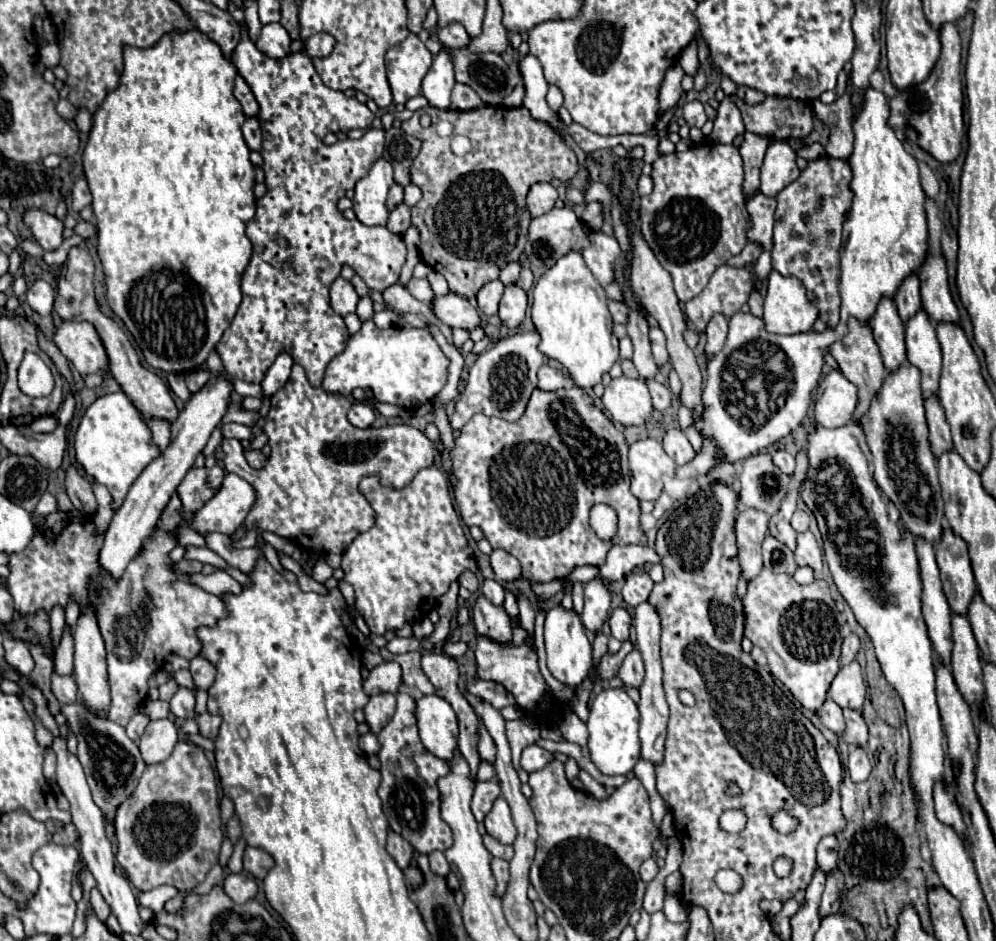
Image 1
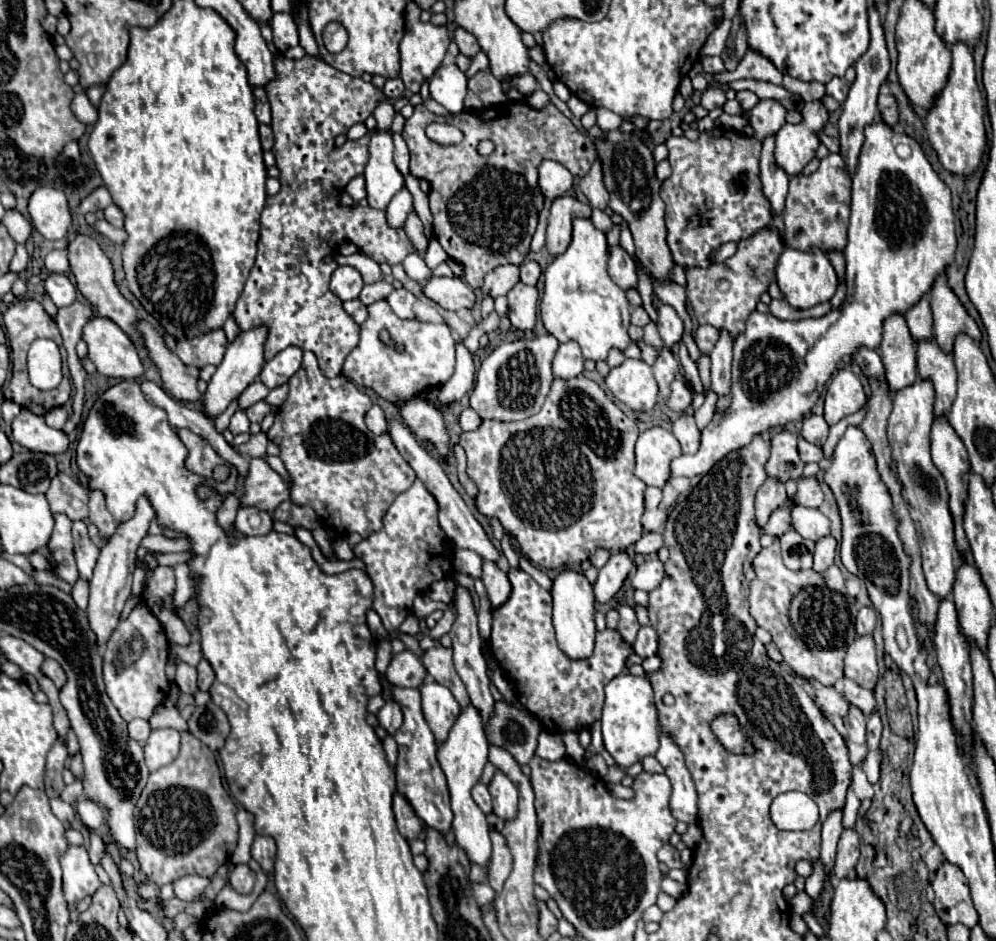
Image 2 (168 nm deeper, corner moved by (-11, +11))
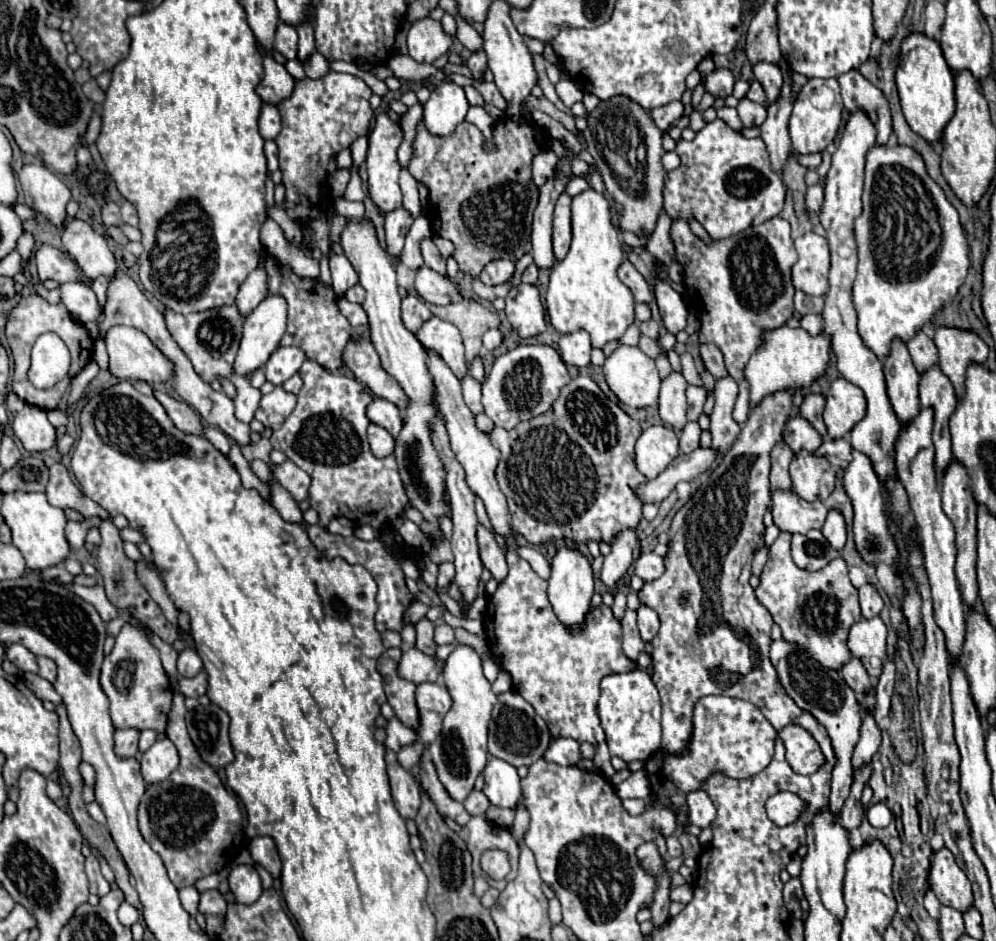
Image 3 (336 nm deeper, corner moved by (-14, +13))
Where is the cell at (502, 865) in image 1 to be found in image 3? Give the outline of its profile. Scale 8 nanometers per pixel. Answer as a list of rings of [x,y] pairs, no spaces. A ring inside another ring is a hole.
[[[472,816],[470,822],[466,824],[468,828],[468,850],[474,858],[474,874],[476,876],[482,876],[488,880],[488,884],[492,888],[498,888],[502,890],[514,876],[516,876],[516,868],[518,868],[518,844],[514,842],[514,838],[510,836],[510,832],[506,828],[500,828],[492,822],[488,822],[486,818],[482,816]],[[486,850],[502,850],[508,854],[508,860],[510,860],[510,866],[512,866],[512,872],[504,878],[504,880],[492,880],[482,868],[480,868],[480,858]]]

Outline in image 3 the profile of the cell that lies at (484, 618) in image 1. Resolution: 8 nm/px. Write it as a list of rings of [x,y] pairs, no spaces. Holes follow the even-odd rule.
[[[478,526],[478,546],[480,546],[480,558],[482,558],[484,568],[488,568],[492,578],[500,584],[506,578],[506,574],[508,574],[506,558],[498,550],[492,532],[488,532],[484,526]]]

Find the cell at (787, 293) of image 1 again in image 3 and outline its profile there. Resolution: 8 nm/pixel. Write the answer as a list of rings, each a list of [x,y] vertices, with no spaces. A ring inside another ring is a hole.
[[[806,232],[794,240],[798,260],[792,266],[792,284],[808,296],[824,296],[828,292],[830,252],[826,238]]]

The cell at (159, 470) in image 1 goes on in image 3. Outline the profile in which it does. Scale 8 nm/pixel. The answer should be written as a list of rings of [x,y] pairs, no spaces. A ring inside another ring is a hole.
[[[268,296],[264,298],[254,310],[252,314],[244,320],[244,334],[240,340],[240,348],[234,360],[234,374],[238,376],[248,376],[252,372],[256,372],[258,368],[262,368],[266,364],[266,360],[270,358],[270,354],[278,348],[278,342],[282,338],[282,334],[286,332],[286,300],[278,298],[278,296]]]

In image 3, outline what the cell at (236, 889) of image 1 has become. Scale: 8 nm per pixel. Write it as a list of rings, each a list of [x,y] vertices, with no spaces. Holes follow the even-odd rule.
[[[246,864],[234,866],[234,868],[230,870],[228,882],[230,882],[230,890],[234,892],[236,900],[242,902],[242,904],[252,904],[252,902],[256,902],[256,900],[260,898],[260,894],[262,894],[260,876],[258,876],[258,872],[254,870],[254,866],[246,866]]]

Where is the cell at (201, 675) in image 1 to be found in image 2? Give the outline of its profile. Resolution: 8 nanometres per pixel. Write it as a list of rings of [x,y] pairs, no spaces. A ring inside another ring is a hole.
[[[203,658],[199,664],[197,664],[197,672],[199,672],[199,690],[209,690],[213,680],[215,680],[215,672],[213,668],[209,666],[209,662]]]

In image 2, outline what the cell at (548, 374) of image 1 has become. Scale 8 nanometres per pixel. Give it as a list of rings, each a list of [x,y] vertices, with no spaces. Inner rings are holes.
[[[565,342],[559,344],[559,350],[553,360],[555,378],[575,378],[583,372],[583,354],[579,344]]]

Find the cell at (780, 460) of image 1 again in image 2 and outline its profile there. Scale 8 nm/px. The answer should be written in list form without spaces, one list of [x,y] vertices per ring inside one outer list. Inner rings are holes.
[[[799,438],[799,456],[803,462],[817,462],[819,464],[821,460],[825,460],[823,450],[819,446],[803,440],[803,438]]]

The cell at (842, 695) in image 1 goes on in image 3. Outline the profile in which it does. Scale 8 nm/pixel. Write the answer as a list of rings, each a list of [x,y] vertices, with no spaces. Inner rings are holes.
[[[880,618],[860,620],[850,628],[848,648],[854,658],[858,658],[870,678],[876,678],[882,672],[882,664],[886,660],[886,626]]]

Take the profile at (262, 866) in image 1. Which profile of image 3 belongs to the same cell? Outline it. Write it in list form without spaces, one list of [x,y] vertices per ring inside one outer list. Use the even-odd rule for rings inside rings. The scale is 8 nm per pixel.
[[[256,836],[250,840],[250,854],[254,858],[256,864],[264,866],[274,878],[280,876],[280,868],[282,868],[282,862],[280,862],[280,856],[278,856],[278,850],[276,850],[276,844],[270,836]]]

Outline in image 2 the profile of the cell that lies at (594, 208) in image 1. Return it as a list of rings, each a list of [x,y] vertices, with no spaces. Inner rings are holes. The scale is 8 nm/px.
[[[593,210],[593,216],[591,216],[593,224],[601,230],[601,232],[609,232],[615,224],[611,222],[611,218],[605,214],[605,212],[599,212],[599,210]]]

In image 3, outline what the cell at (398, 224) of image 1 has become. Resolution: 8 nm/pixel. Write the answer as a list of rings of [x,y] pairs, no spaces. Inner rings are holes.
[[[424,238],[420,242],[420,248],[422,248],[422,258],[424,258],[424,264],[440,274],[446,274],[446,260],[440,256],[436,244],[432,242],[432,238]]]

